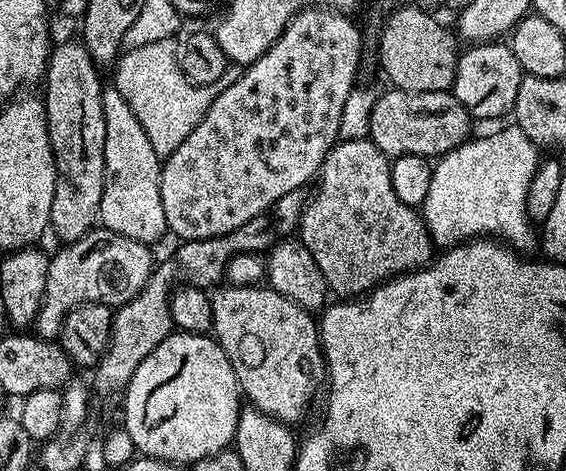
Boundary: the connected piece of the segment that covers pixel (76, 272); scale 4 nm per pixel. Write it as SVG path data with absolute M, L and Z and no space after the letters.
M103 227L92 228L82 239L65 244L56 254L51 254L44 305L36 316L35 332L46 341L56 341L66 315L77 305L126 304L146 287L153 268L154 253L149 246Z

